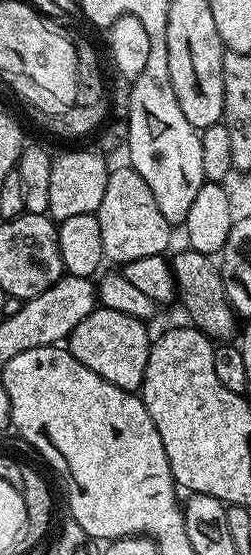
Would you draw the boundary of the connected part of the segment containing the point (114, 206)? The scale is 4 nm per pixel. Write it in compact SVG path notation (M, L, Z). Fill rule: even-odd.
M130 165L119 167L116 171L114 168L108 174L107 184L105 185L105 197L101 197L101 205L97 214L99 216L99 224L101 225L103 254L110 262L112 259L116 265L122 265L129 261L137 261L137 257L163 255L166 252L166 247L171 243L172 224L167 223L165 217L161 217L161 209L157 209L157 200L153 197L149 185L145 185L143 178Z

